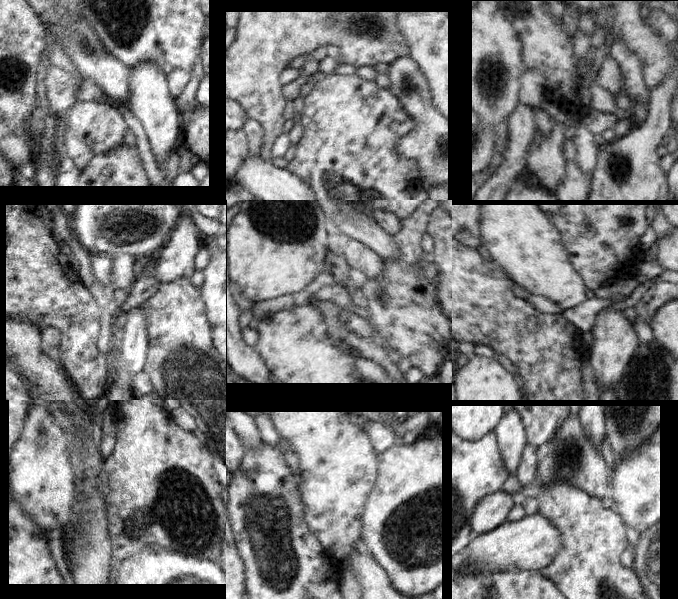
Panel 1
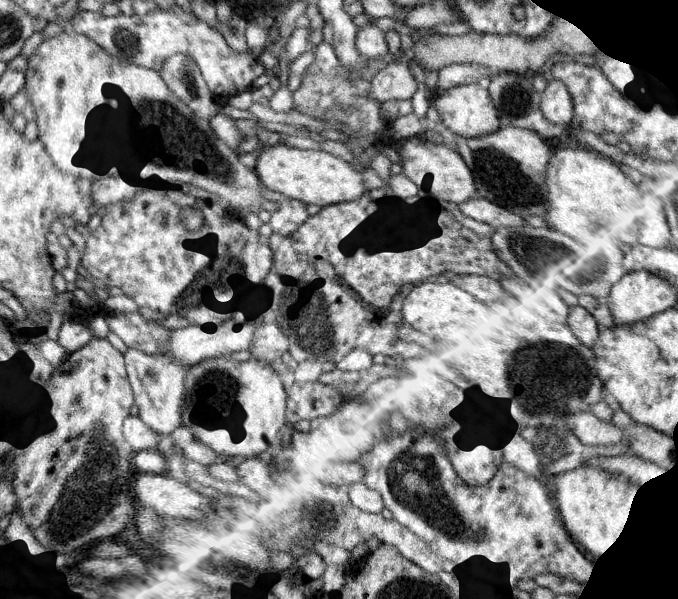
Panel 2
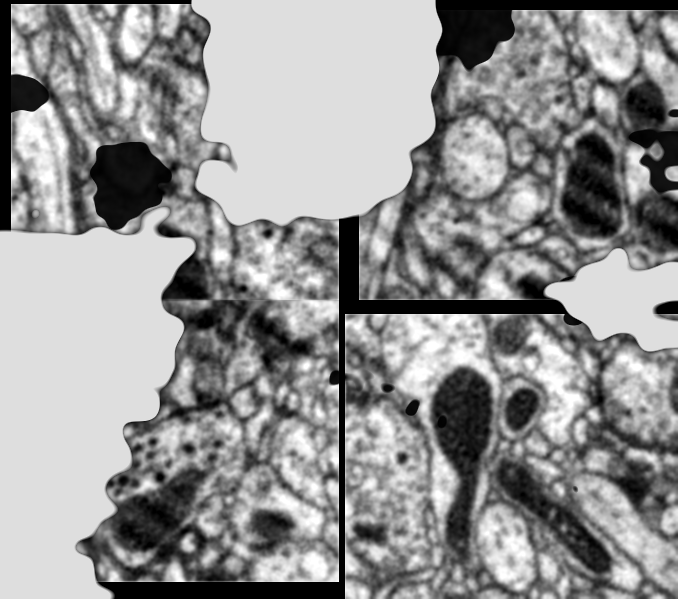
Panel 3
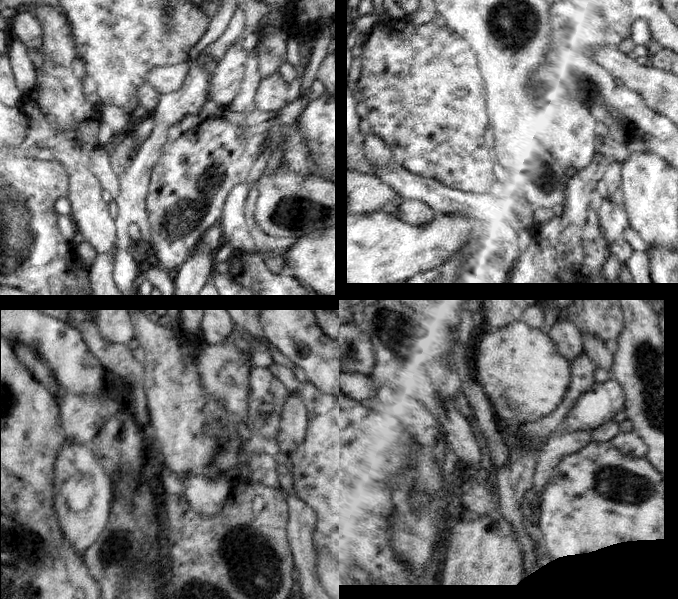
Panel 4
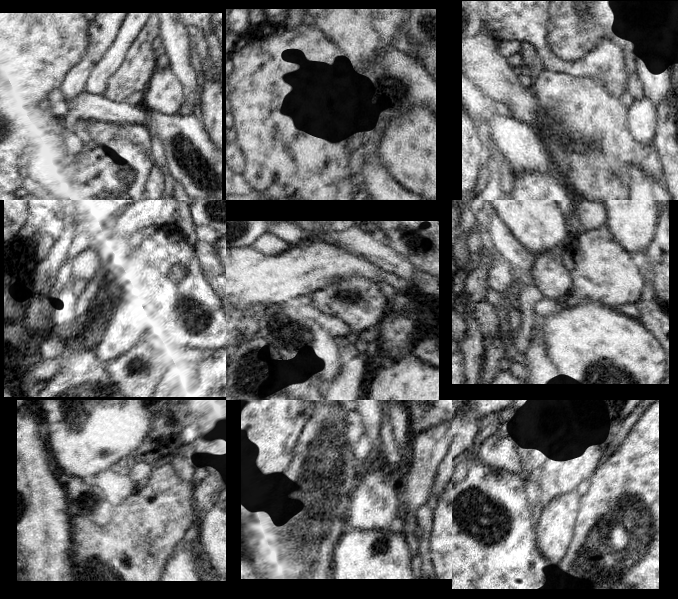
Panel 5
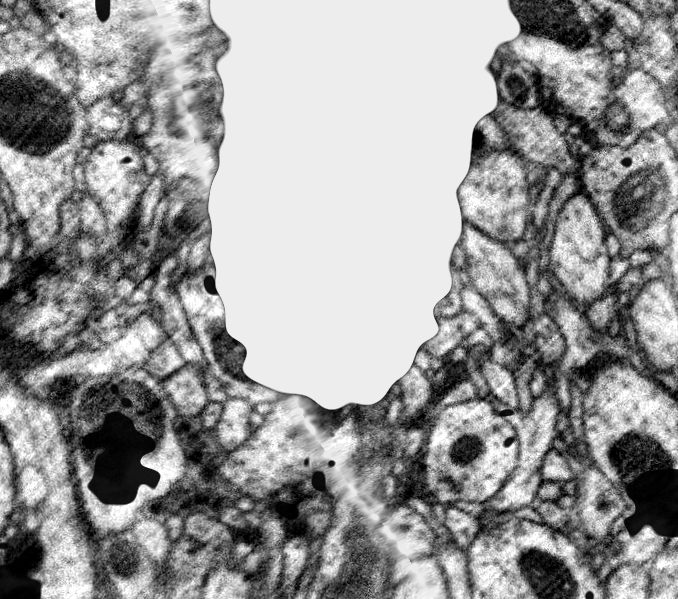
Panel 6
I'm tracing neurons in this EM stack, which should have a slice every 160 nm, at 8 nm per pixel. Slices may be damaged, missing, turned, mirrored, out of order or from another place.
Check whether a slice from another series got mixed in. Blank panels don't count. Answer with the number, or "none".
none

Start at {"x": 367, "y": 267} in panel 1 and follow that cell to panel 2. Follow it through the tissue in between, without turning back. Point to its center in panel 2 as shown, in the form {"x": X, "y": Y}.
{"x": 269, "y": 342}

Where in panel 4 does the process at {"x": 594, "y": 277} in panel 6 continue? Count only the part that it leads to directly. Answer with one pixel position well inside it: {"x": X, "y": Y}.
{"x": 652, "y": 204}

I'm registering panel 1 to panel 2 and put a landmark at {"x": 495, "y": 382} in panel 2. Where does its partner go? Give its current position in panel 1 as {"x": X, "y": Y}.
{"x": 409, "y": 493}

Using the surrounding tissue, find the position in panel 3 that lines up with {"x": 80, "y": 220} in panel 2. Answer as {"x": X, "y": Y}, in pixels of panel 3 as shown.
{"x": 351, "y": 393}

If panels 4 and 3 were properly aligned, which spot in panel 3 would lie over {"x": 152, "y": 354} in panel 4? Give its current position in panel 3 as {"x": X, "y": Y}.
{"x": 94, "y": 55}

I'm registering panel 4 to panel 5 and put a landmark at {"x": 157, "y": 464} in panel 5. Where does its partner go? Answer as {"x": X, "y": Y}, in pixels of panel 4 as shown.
{"x": 261, "y": 479}

